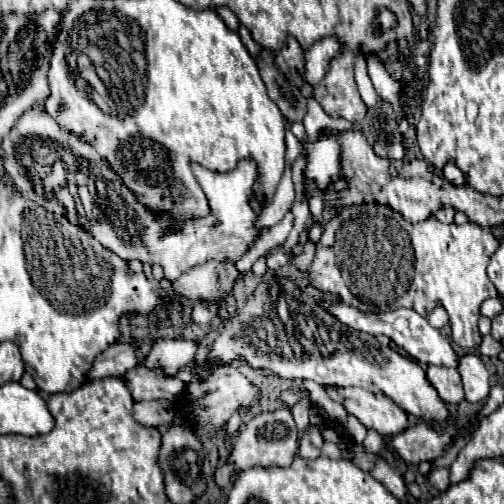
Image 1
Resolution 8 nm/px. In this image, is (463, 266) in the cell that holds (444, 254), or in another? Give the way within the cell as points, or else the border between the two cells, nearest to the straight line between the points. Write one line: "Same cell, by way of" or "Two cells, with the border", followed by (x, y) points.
Same cell, by way of (455, 260)

